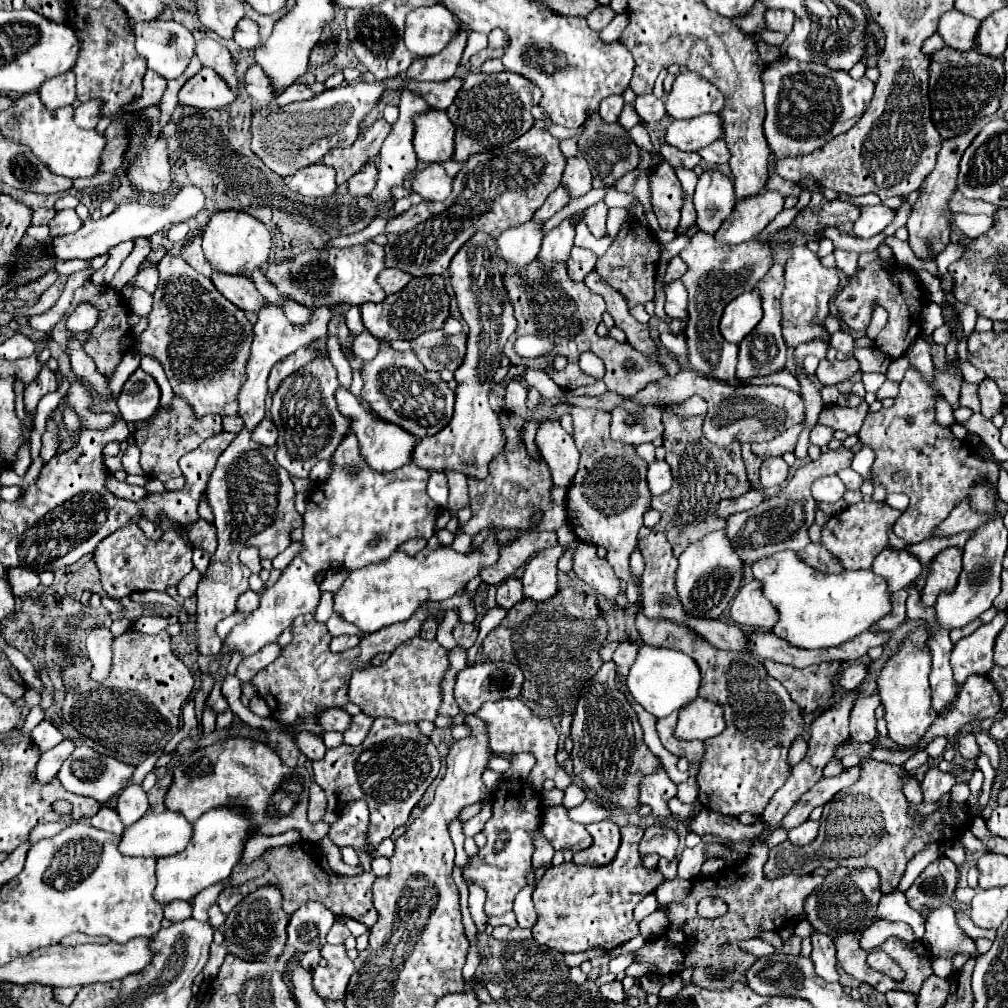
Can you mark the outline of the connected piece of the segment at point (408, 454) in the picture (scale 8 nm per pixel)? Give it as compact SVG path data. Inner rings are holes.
M338 386L336 402L338 402L340 414L350 420L350 430L360 440L362 456L366 458L366 462L374 470L378 470L378 472L396 470L396 468L400 468L400 466L404 466L412 460L412 452L414 452L414 446L416 446L416 436L412 436L410 432L404 432L404 428L400 428L396 424L390 424L390 422L384 422L384 420L376 418L374 414L370 414L368 410L364 410L362 404L358 402L358 398L344 386Z

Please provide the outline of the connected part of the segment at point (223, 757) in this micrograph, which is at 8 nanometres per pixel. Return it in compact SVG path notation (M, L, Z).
M238 736L218 740L212 746L184 756L184 760L172 768L172 784L166 792L164 804L168 810L180 812L190 824L212 808L240 806L250 810L250 816L254 816L254 836L272 836L296 828L308 842L316 842L328 834L330 826L306 818L308 786L310 774L306 768L288 768L268 746Z

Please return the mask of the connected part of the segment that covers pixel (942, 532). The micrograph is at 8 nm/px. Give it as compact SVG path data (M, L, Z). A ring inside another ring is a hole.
M962 500L950 512L950 516L944 522L940 522L940 528L936 528L936 538L950 538L950 536L956 536L960 532L976 530L984 522L984 518L988 518L988 516L972 512L968 506L968 500Z

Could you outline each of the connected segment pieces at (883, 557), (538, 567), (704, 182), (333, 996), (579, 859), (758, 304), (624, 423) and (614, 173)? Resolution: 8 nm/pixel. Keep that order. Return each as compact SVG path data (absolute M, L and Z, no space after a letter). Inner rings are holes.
M884 550L880 556L876 556L872 564L872 572L876 576L884 578L888 584L888 592L898 592L900 588L906 588L910 582L914 582L920 572L922 564L908 552L896 552L896 550Z
M558 544L556 548L546 548L538 552L524 570L522 584L524 584L524 598L534 602L544 602L558 592L556 584L556 562L564 554L566 546Z
M706 170L696 184L694 206L698 212L700 230L712 234L730 216L736 204L734 184L718 170Z
M322 946L322 958L328 966L318 966L314 974L314 988L326 1000L344 1000L348 980L354 972L352 960L344 954L344 946Z
M601 821L598 824L588 824L586 830L592 834L594 844L588 850L576 852L572 862L574 864L590 864L590 866L604 866L614 860L620 848L620 830L612 821ZM588 856L594 856L588 858Z
M744 292L738 298L734 298L720 318L720 334L728 340L738 344L752 328L760 322L762 316L762 300L758 292Z
M626 402L624 406L612 412L612 426L610 436L612 440L624 444L642 444L652 442L656 436L662 436L662 410L656 406L638 406Z
M592 112L592 116L588 116L588 120L584 122L584 130L578 136L578 152L584 154L584 158L588 160L592 178L600 178L610 186L616 184L624 174L632 172L640 162L640 150L632 142L628 130L624 130L618 122L604 122L598 112Z

